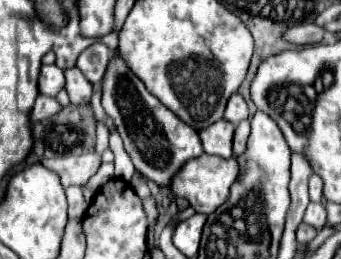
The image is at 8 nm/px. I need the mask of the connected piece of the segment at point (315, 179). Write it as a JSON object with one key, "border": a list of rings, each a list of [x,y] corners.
{"border":[[[318,175],[310,177],[310,201],[320,203],[322,201],[322,179]]]}

